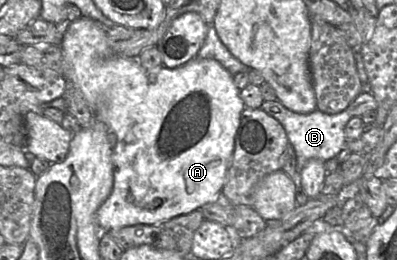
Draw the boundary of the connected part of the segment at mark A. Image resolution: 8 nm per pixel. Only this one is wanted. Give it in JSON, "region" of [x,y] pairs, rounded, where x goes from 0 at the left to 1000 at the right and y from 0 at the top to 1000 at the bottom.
{"region":[[[204,62],[171,92],[156,162],[159,288],[174,327],[191,335],[234,423],[242,462],[259,465],[277,508],[290,519],[290,562],[280,588],[285,631],[285,727],[275,758],[254,785],[242,819],[244,858],[257,892],[282,892],[317,869],[388,865],[418,854],[433,838],[476,823],[501,808],[524,781],[539,777],[559,738],[572,688],[572,662],[592,562],[592,523],[605,481],[605,454],[620,415],[605,373],[605,350],[589,323],[579,285],[549,235],[539,227],[494,227],[446,262],[403,254],[395,265],[365,265],[343,223],[272,208],[270,142],[262,100],[229,69]]]}

